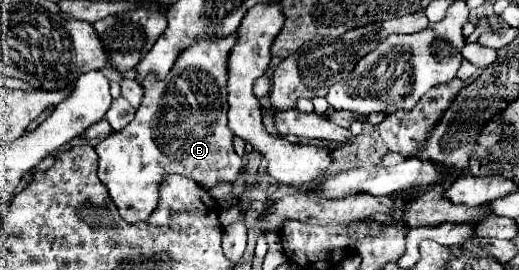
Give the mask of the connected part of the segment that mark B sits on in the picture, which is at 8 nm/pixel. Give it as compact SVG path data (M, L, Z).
M236 34L222 38L220 42L198 42L190 48L186 48L170 74L158 82L154 76L148 76L144 80L144 100L140 108L136 110L134 120L118 130L106 136L98 146L98 158L100 158L100 168L98 176L104 182L104 186L110 192L112 202L118 206L120 216L126 222L138 222L138 220L148 220L148 216L154 212L158 204L158 184L162 176L166 174L182 174L186 178L196 180L202 188L210 190L218 182L234 182L244 168L242 158L234 152L232 138L234 134L230 132L226 124L226 80L228 80L228 70L226 70L226 56L230 48L234 46Z

